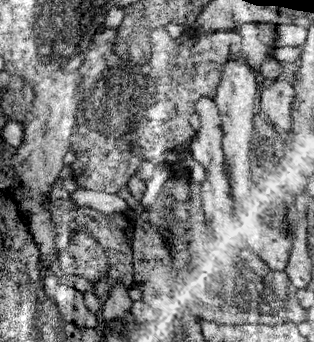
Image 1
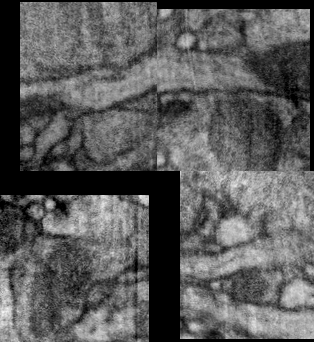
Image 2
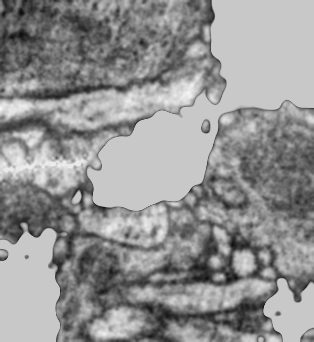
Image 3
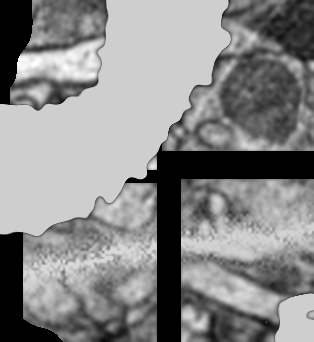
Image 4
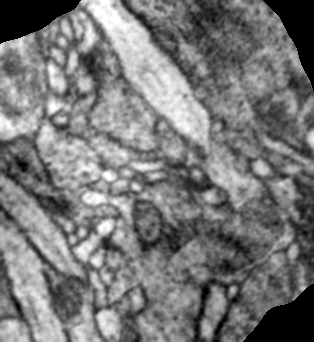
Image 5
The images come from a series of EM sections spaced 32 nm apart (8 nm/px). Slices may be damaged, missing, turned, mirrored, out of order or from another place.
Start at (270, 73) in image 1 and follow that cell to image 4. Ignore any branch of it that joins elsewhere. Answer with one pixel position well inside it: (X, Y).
(262, 94)

